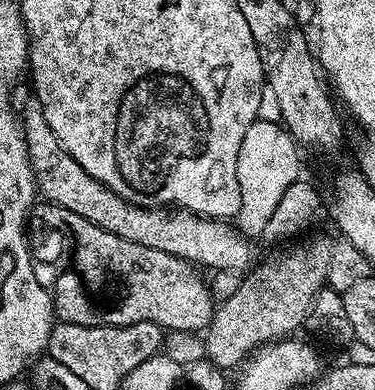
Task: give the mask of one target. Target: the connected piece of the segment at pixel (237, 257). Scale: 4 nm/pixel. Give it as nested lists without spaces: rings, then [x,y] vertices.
[[[30,104],[24,114],[21,114],[21,123],[29,149],[29,159],[33,165],[33,177],[37,180],[37,189],[42,199],[45,197],[47,201],[53,202],[49,204],[54,207],[75,212],[75,216],[83,216],[83,220],[94,222],[107,232],[115,232],[115,236],[123,240],[131,240],[131,244],[143,244],[143,248],[159,248],[159,252],[186,258],[194,266],[206,271],[226,270],[229,274],[241,276],[254,269],[258,261],[257,254],[240,229],[232,230],[229,227],[232,225],[224,221],[202,218],[190,210],[136,206],[134,202],[124,202],[102,182],[92,178],[66,152],[47,124],[40,104]]]

